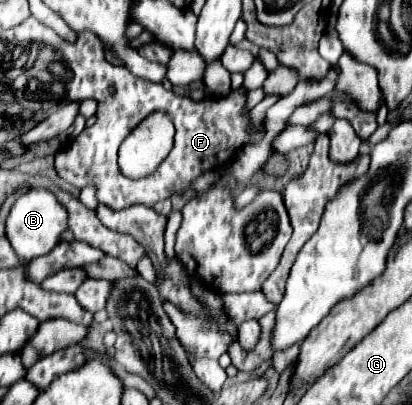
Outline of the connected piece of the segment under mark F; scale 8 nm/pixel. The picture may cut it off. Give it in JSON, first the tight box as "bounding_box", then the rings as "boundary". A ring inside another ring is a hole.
{"bounding_box":[45,31,265,209],"boundary":[[[49,31],[45,43],[51,43],[63,55],[63,63],[67,65],[67,73],[71,77],[67,79],[67,83],[63,83],[63,89],[69,89],[69,99],[95,99],[99,103],[97,123],[79,133],[79,139],[75,137],[61,151],[57,151],[55,169],[77,189],[95,187],[97,201],[111,209],[131,207],[135,203],[153,207],[155,203],[175,193],[183,195],[187,189],[191,189],[191,183],[201,173],[225,165],[245,145],[253,145],[265,137],[265,121],[259,125],[259,129],[253,129],[247,111],[245,87],[233,89],[227,97],[209,95],[201,101],[195,101],[189,97],[177,97],[161,83],[139,79],[131,75],[125,67],[115,67],[113,63],[109,63],[105,59],[103,41],[95,33],[81,31],[75,43],[67,43],[59,39],[53,31]],[[157,109],[167,111],[173,119],[175,136],[171,153],[169,157],[165,157],[155,173],[137,181],[127,179],[117,167],[119,145],[131,133],[131,129],[135,129],[147,115]]]}

